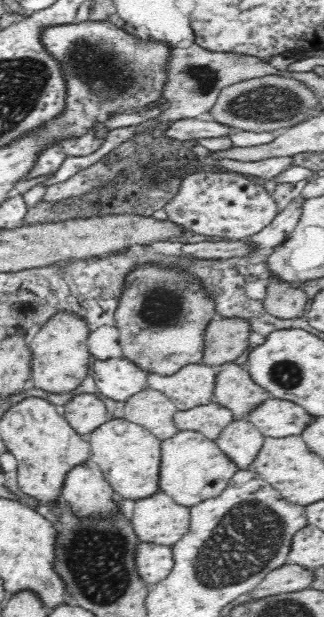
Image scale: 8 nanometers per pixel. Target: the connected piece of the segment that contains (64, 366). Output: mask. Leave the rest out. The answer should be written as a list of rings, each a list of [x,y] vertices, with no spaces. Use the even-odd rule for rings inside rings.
[[[53,314],[28,345],[32,352],[30,365],[33,386],[55,394],[75,390],[87,378],[87,370],[89,370],[91,355],[86,347],[89,333],[86,320],[78,314]]]

